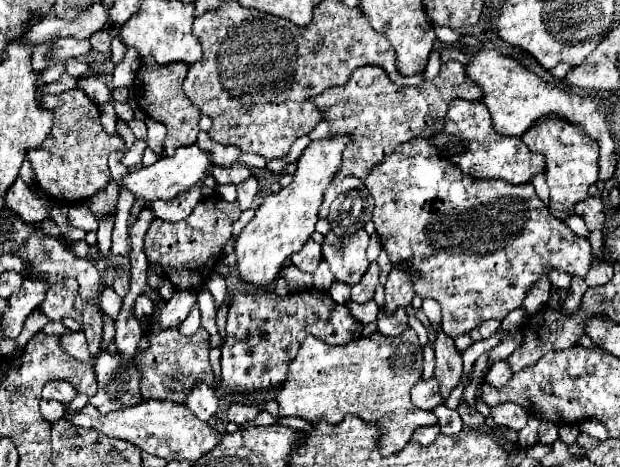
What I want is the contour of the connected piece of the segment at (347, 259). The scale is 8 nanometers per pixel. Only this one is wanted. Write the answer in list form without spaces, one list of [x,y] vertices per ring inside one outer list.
[[[360,228],[360,232],[354,232],[352,236],[336,236],[332,230],[324,236],[322,256],[330,264],[336,280],[348,286],[360,282],[370,264],[366,258],[366,246],[368,234],[364,228]]]

